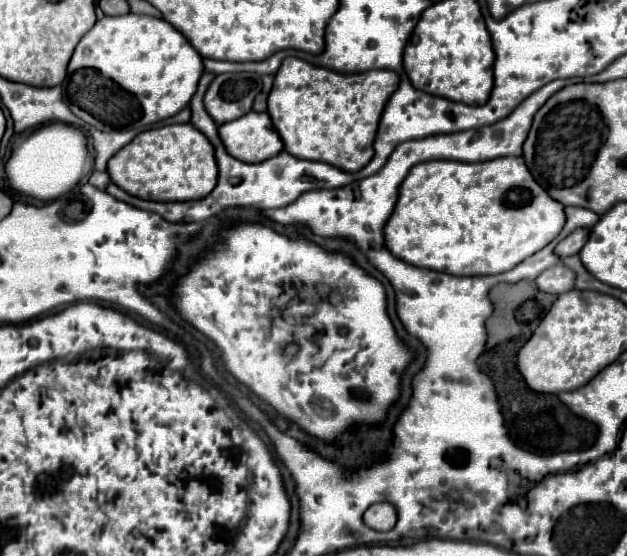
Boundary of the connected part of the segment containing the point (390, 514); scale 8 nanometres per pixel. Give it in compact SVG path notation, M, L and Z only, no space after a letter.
M372 504L364 512L364 524L376 532L388 532L396 524L396 510L390 504Z

